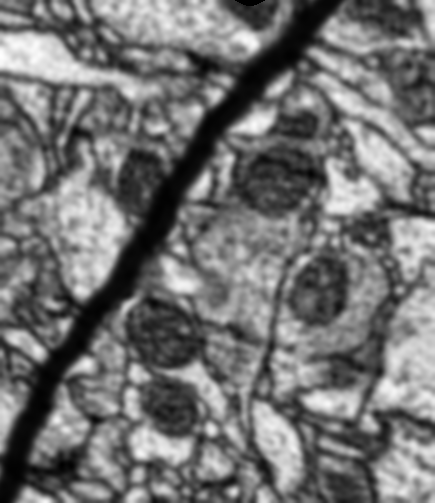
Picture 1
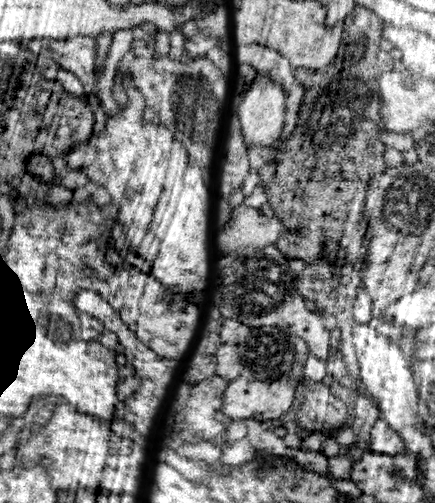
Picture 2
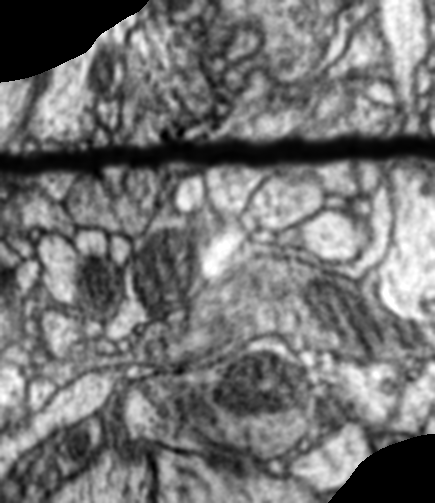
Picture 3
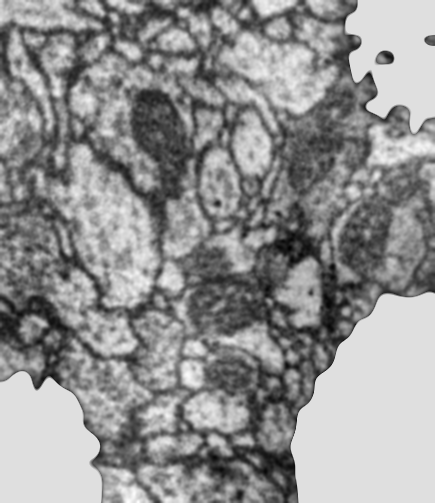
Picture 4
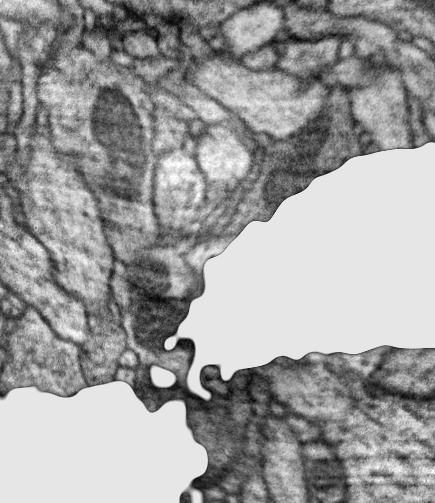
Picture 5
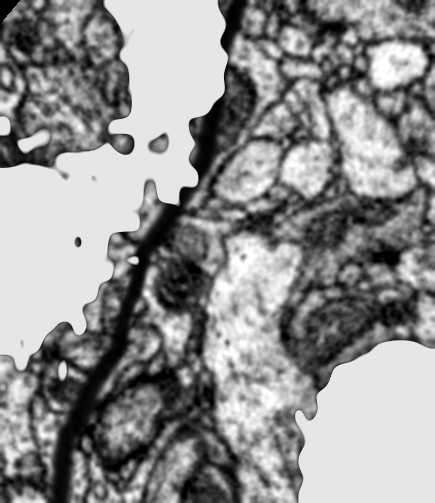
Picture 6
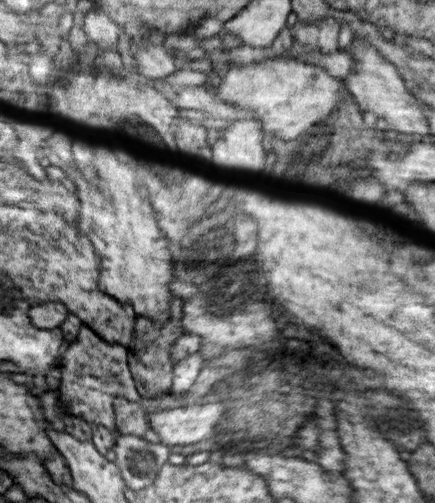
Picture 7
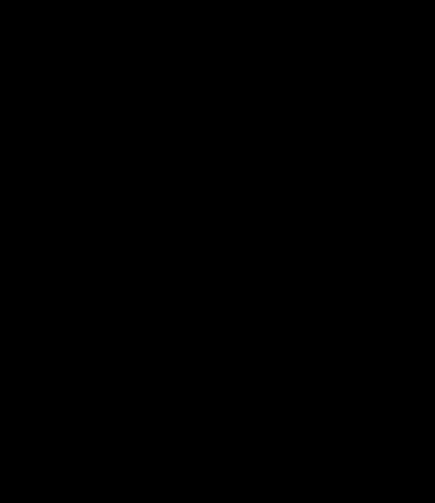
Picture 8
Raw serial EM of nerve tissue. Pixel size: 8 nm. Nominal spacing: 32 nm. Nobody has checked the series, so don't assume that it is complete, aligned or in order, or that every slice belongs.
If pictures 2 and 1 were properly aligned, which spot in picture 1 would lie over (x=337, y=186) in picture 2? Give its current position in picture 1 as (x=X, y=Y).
(x=264, y=257)

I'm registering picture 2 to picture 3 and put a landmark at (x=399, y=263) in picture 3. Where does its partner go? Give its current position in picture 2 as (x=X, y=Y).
(x=291, y=42)

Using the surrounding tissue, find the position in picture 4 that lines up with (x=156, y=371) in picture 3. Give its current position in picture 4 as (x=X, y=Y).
(x=324, y=324)

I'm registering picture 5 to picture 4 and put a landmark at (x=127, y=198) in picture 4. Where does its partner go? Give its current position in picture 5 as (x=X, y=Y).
(x=78, y=184)

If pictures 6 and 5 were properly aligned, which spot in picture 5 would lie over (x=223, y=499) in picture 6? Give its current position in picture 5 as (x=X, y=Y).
(x=327, y=467)

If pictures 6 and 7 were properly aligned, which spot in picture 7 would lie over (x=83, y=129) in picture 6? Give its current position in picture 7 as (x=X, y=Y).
(x=37, y=218)

